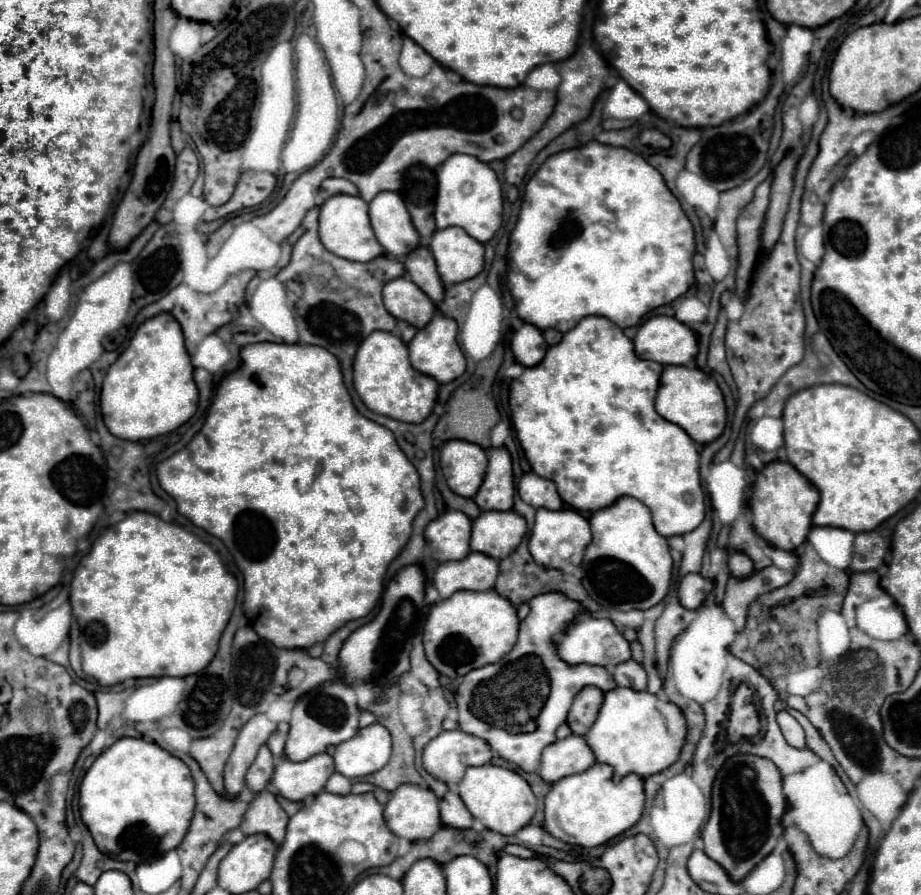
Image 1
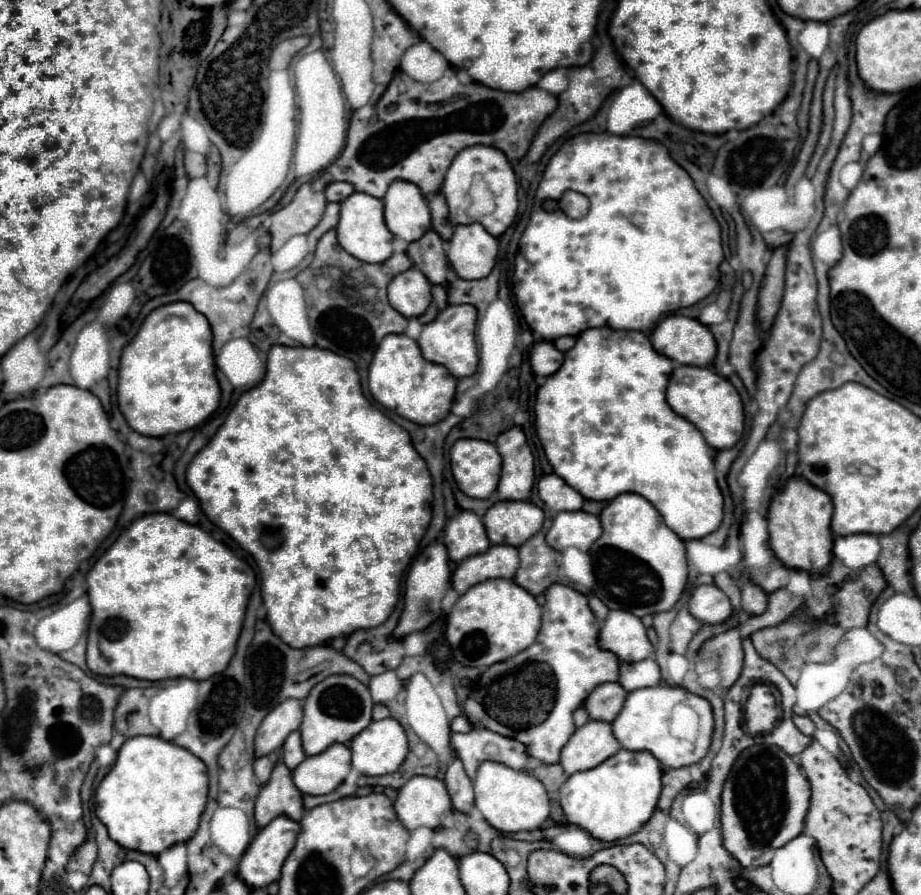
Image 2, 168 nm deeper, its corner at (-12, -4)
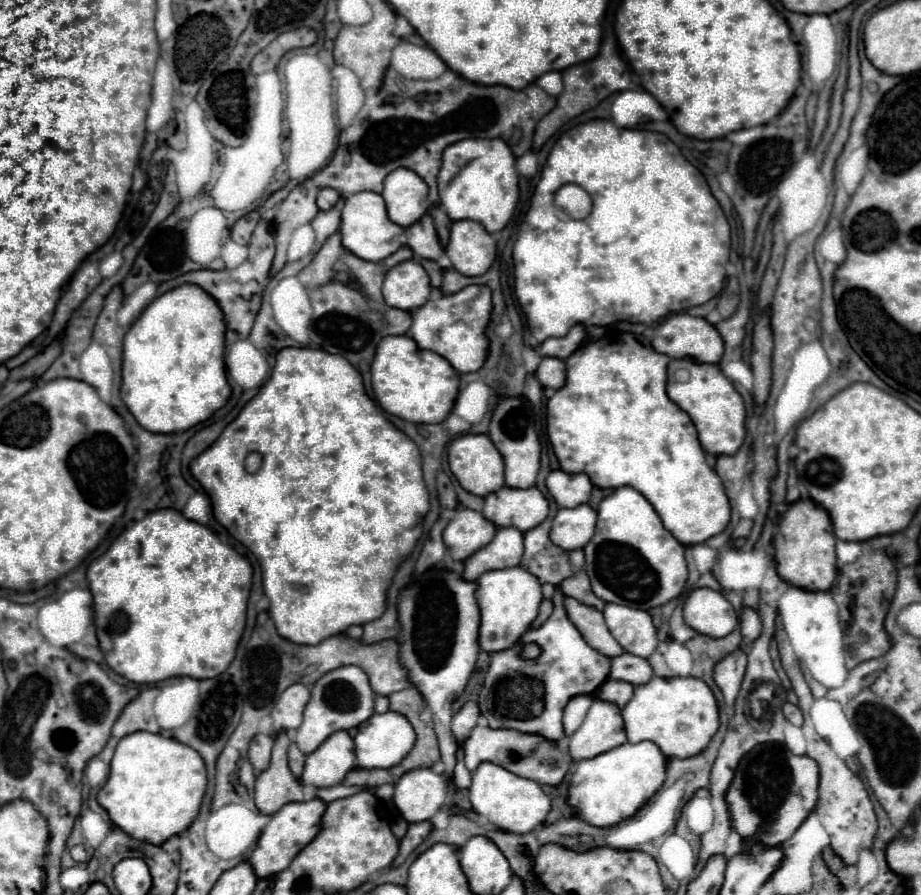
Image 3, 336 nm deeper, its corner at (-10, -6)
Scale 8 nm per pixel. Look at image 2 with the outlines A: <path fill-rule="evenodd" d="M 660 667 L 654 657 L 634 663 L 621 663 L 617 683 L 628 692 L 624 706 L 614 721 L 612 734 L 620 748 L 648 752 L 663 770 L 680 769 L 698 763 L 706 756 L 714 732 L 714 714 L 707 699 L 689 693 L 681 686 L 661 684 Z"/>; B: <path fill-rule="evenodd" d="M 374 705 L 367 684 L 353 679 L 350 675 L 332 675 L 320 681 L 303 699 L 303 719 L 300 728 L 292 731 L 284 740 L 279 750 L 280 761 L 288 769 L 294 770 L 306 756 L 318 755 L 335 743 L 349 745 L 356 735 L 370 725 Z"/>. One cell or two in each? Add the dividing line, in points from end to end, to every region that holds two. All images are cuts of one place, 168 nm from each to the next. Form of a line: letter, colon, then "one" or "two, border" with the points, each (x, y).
A: two, border (660, 684), (635, 688), (628, 692)
B: two, border (299, 730), (301, 746), (307, 755)

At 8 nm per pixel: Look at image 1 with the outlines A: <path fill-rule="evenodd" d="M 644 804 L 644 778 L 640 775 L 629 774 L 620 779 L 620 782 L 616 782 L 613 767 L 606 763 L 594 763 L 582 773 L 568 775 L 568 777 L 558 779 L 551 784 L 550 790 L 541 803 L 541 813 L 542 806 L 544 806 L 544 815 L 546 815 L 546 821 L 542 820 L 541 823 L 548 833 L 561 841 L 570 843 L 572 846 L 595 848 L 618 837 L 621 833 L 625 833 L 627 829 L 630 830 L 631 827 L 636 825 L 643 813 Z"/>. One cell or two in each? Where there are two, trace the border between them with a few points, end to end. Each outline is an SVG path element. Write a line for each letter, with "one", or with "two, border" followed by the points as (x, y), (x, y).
A: one

